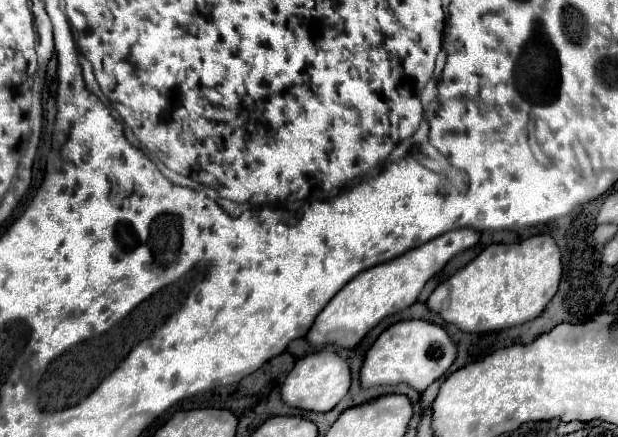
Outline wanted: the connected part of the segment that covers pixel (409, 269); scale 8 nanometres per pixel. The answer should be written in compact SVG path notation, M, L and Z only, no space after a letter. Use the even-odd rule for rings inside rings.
M473 229L449 231L447 235L441 235L421 247L415 247L397 259L391 259L387 263L375 265L359 273L315 317L315 323L307 333L307 341L315 347L337 345L337 347L353 349L385 317L411 307L417 301L417 295L425 287L425 283L431 277L435 277L451 257L473 247L477 241L479 241L479 233Z

